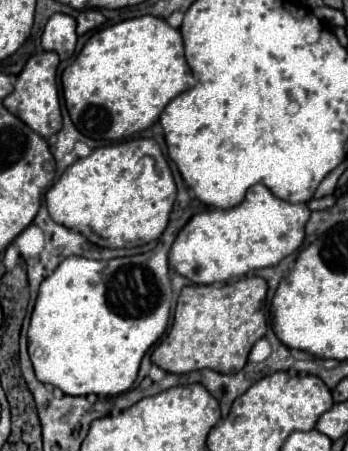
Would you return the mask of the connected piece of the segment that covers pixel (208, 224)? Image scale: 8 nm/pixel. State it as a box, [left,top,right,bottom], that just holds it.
[170,185,310,285]

